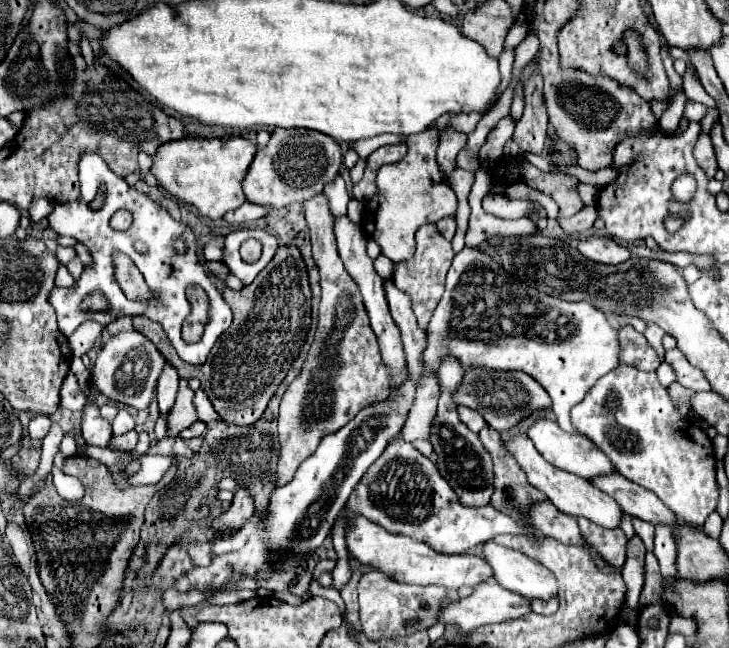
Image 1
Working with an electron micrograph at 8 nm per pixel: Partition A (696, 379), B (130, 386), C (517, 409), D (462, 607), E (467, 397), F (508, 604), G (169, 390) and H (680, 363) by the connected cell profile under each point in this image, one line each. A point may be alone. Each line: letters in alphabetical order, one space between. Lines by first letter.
A H
B
C E
D F
G

